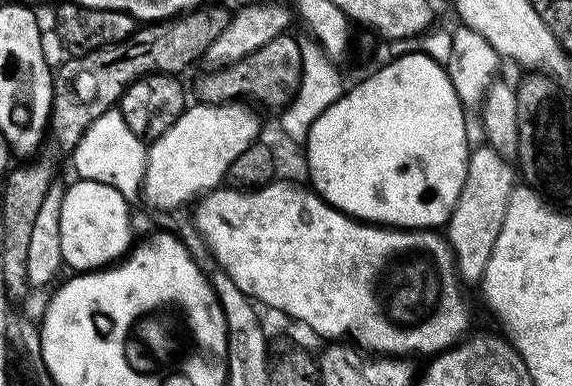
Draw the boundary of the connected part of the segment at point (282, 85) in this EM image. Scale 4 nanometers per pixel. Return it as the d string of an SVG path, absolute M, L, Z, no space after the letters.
M290 34L272 38L272 42L264 42L260 50L240 58L236 62L226 64L223 68L206 70L198 80L197 99L203 104L233 104L235 102L254 102L259 100L270 108L285 109L297 94L301 84L302 60L301 46Z

